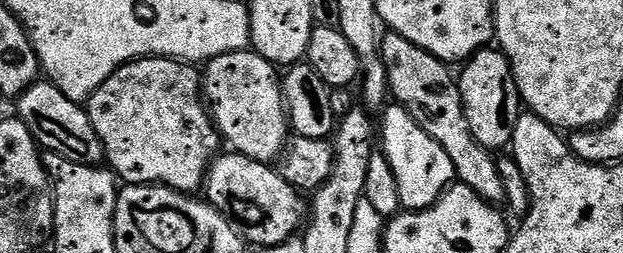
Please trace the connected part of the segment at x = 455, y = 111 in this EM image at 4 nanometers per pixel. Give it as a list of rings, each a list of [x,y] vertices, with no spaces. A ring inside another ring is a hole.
[[[392,32],[380,39],[381,59],[387,68],[389,88],[396,105],[402,106],[451,156],[457,173],[456,181],[463,186],[470,186],[487,202],[501,204],[505,202],[503,180],[499,176],[497,158],[490,151],[483,149],[471,136],[471,128],[467,124],[465,109],[461,103],[461,93],[457,87],[457,78],[448,65],[439,61],[431,52],[419,48],[419,44],[411,44],[403,36]]]

